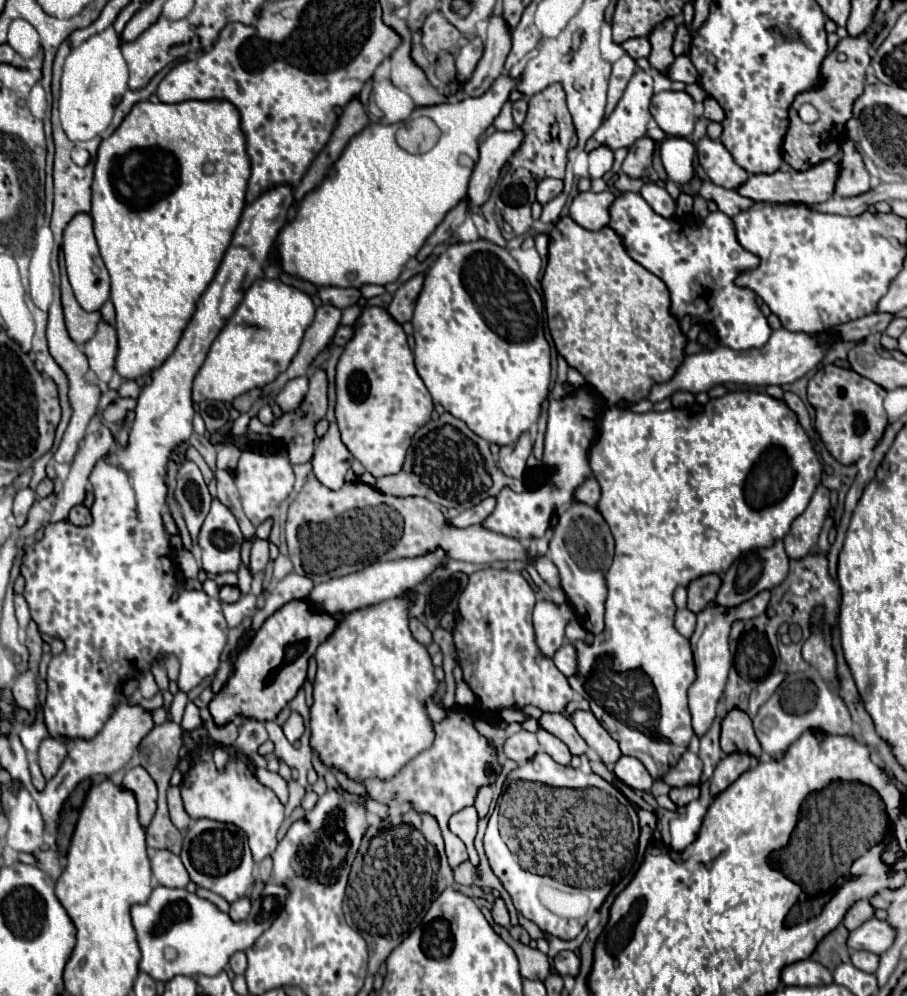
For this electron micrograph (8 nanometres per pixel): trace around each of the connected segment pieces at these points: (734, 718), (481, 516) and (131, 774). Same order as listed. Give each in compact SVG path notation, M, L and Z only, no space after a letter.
M730 709L726 713L726 717L722 719L722 733L720 733L720 745L722 751L734 753L734 751L742 751L742 753L752 753L752 755L760 755L760 743L754 735L752 729L752 719L748 717L748 713L740 711L740 709Z
M486 497L478 505L462 511L458 517L450 519L450 523L456 525L456 527L470 527L470 525L476 525L476 523L482 523L492 513L494 507L496 507L496 497Z
M132 767L126 775L122 785L130 791L134 791L136 801L138 801L138 815L140 815L140 825L148 827L148 823L152 821L154 813L156 813L156 799L158 799L158 791L156 791L156 783L154 779L148 775L148 771L144 767Z

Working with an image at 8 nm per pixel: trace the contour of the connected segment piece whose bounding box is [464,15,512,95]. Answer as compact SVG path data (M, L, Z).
M492 15L488 25L488 39L476 71L464 85L466 95L480 95L504 71L504 61L512 47L512 29L502 15Z

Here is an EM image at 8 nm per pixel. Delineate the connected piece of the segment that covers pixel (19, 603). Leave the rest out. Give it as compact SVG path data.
M16 595L14 605L16 605L16 617L18 617L18 623L20 623L20 629L26 629L28 621L30 621L30 609L28 609L24 595Z

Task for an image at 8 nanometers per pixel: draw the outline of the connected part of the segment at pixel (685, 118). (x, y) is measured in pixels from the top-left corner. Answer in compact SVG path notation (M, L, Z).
M686 91L654 93L650 113L666 135L690 137L694 129L694 99Z

